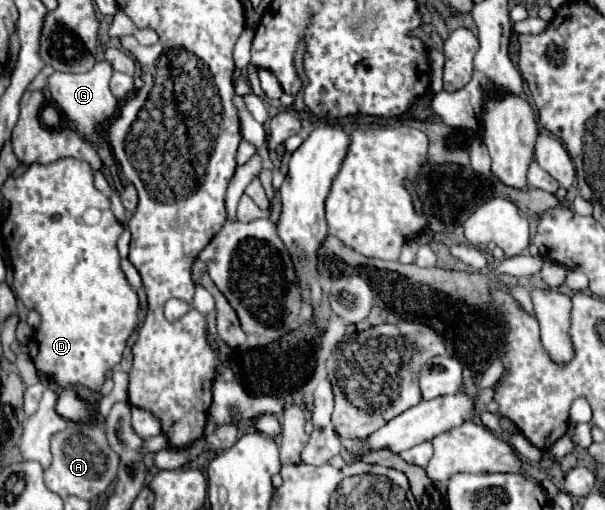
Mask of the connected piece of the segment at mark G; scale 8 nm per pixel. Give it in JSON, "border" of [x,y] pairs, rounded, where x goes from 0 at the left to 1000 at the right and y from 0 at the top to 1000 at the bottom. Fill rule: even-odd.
{"border":[[[159,120],[159,127],[142,139],[142,143],[99,143],[89,139],[79,151],[79,175],[83,175],[83,190],[89,194],[89,202],[96,202],[96,210],[106,218],[106,225],[119,237],[119,245],[145,273],[162,273],[165,280],[175,284],[172,269],[165,265],[165,241],[179,237],[182,229],[188,229],[188,222],[195,218],[195,198],[192,190],[182,182],[179,175],[179,159],[185,147],[185,131],[179,120]]]}

